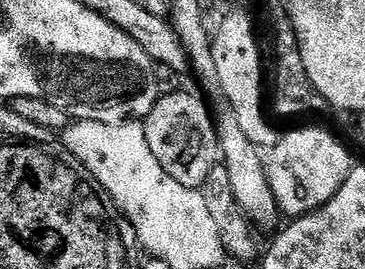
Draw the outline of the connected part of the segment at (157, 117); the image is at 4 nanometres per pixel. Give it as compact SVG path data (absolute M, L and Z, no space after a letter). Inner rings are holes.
M186 93L163 94L144 120L144 136L151 153L172 179L187 188L201 188L218 149L215 122L204 104Z

